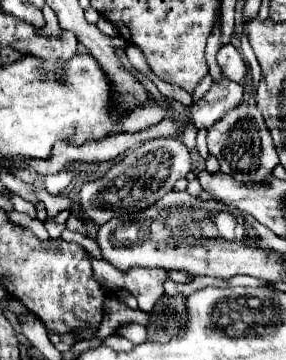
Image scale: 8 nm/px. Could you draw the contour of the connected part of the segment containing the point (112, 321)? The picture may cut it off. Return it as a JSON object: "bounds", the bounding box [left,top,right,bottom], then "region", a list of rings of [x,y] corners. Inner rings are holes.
{"bounds":[95,298,149,340],"region":[[[107,298],[105,316],[103,316],[103,322],[99,324],[99,328],[95,330],[95,336],[103,340],[103,338],[111,336],[113,330],[117,330],[117,326],[123,326],[123,324],[129,324],[129,322],[145,324],[147,318],[149,318],[149,314],[143,314],[139,310],[131,310],[115,298]]]}

